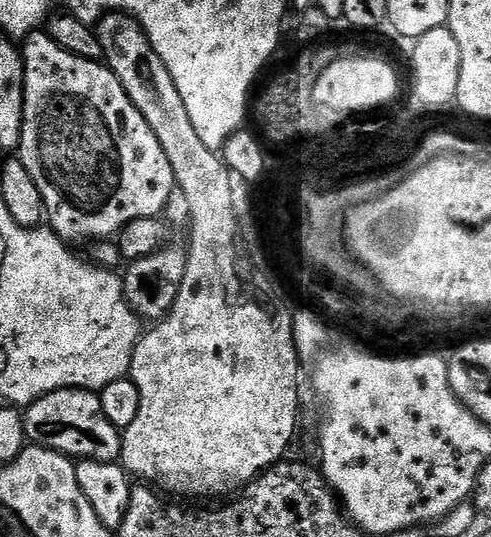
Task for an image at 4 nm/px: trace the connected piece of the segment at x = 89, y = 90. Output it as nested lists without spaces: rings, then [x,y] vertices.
[[[33,30],[23,37],[22,55],[24,58],[24,101],[22,102],[22,130],[20,147],[18,149],[18,159],[26,170],[30,170],[30,178],[34,178],[34,183],[38,186],[38,194],[42,194],[42,202],[46,213],[47,223],[53,232],[65,242],[72,240],[102,240],[115,237],[123,230],[127,224],[134,222],[138,218],[147,216],[159,217],[160,211],[168,204],[172,192],[177,191],[174,170],[170,166],[170,158],[166,158],[166,150],[162,150],[162,142],[154,138],[154,130],[146,126],[146,118],[142,118],[140,111],[126,98],[126,92],[122,88],[122,83],[108,68],[108,66],[98,60],[87,60],[78,54],[70,54],[62,50],[44,30]]]

